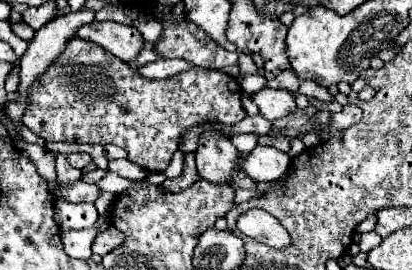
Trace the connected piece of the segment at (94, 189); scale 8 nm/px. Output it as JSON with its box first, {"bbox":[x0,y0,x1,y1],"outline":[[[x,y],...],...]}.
{"bbox":[54,181,100,203],"outline":[[[78,181],[78,185],[72,185],[70,189],[62,189],[58,183],[54,187],[56,195],[72,201],[72,203],[80,203],[80,201],[96,201],[100,197],[100,187],[98,185],[88,185],[84,181]]]}

